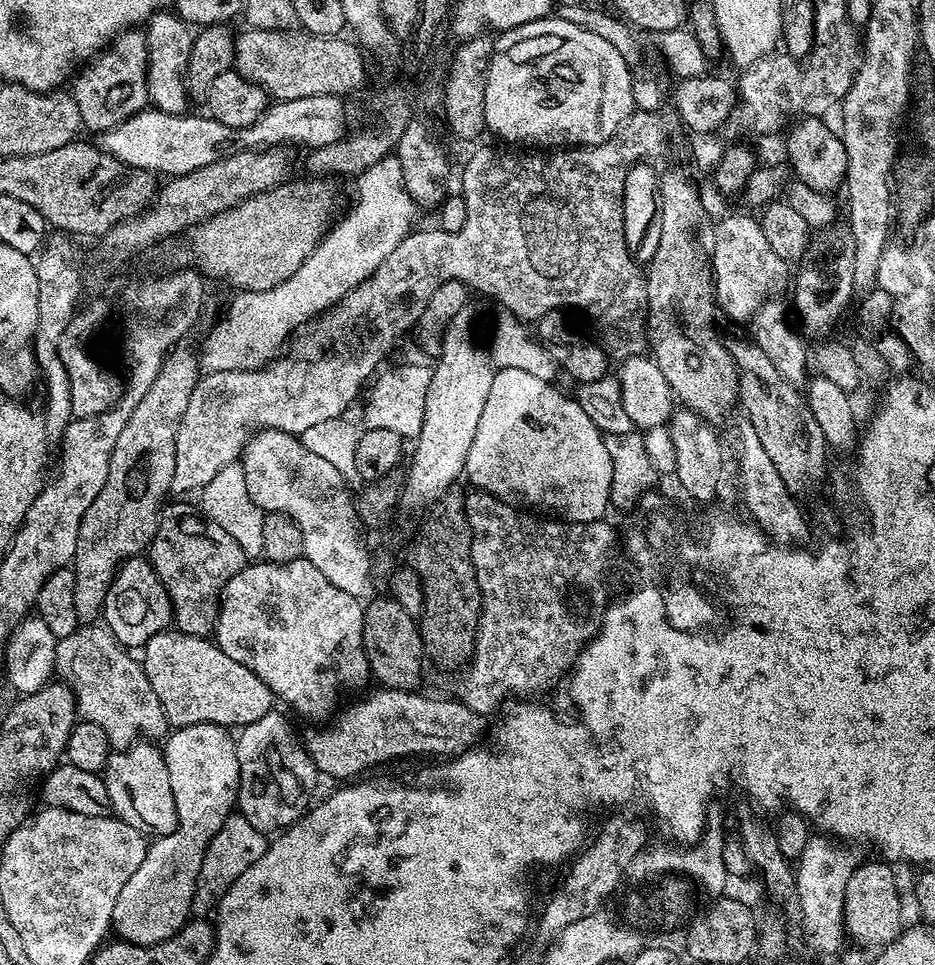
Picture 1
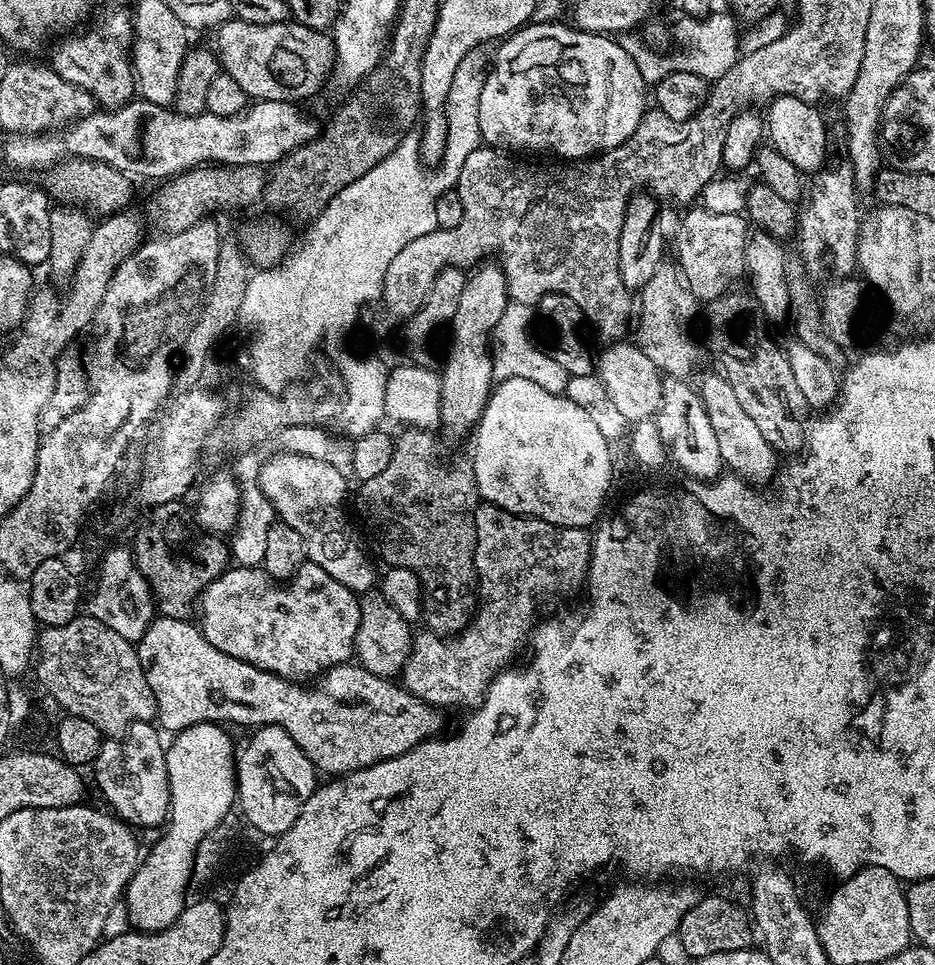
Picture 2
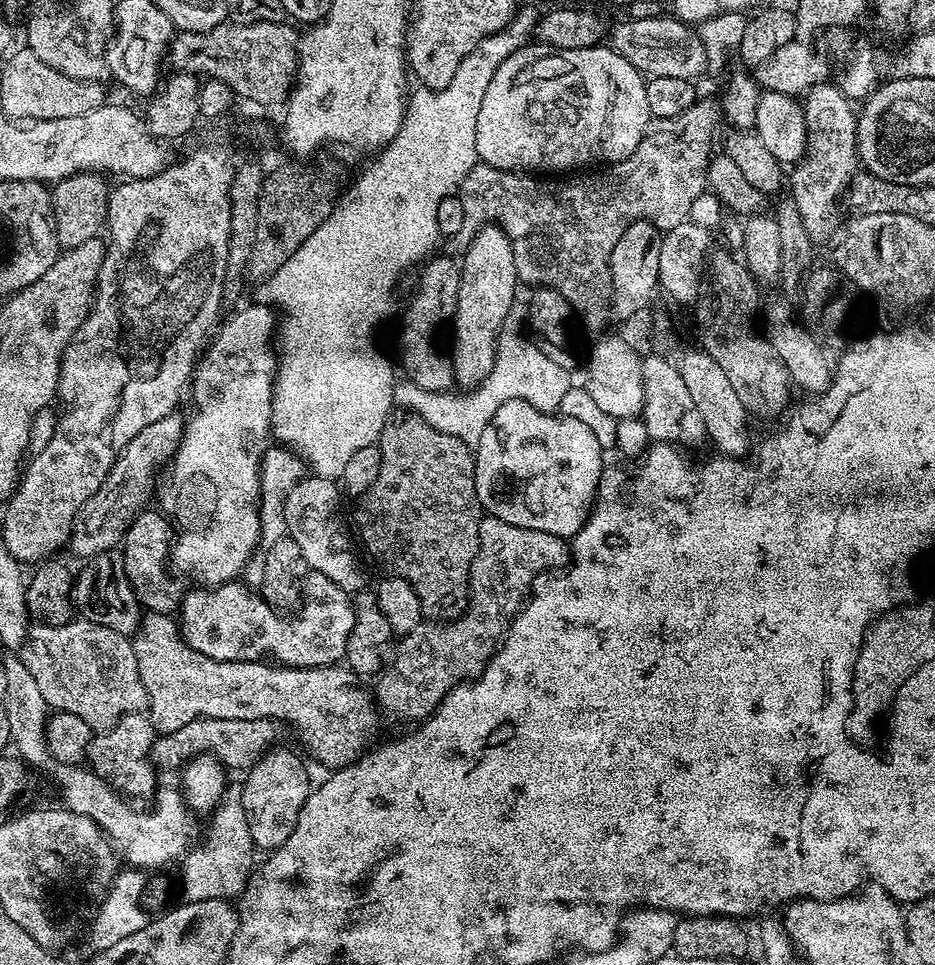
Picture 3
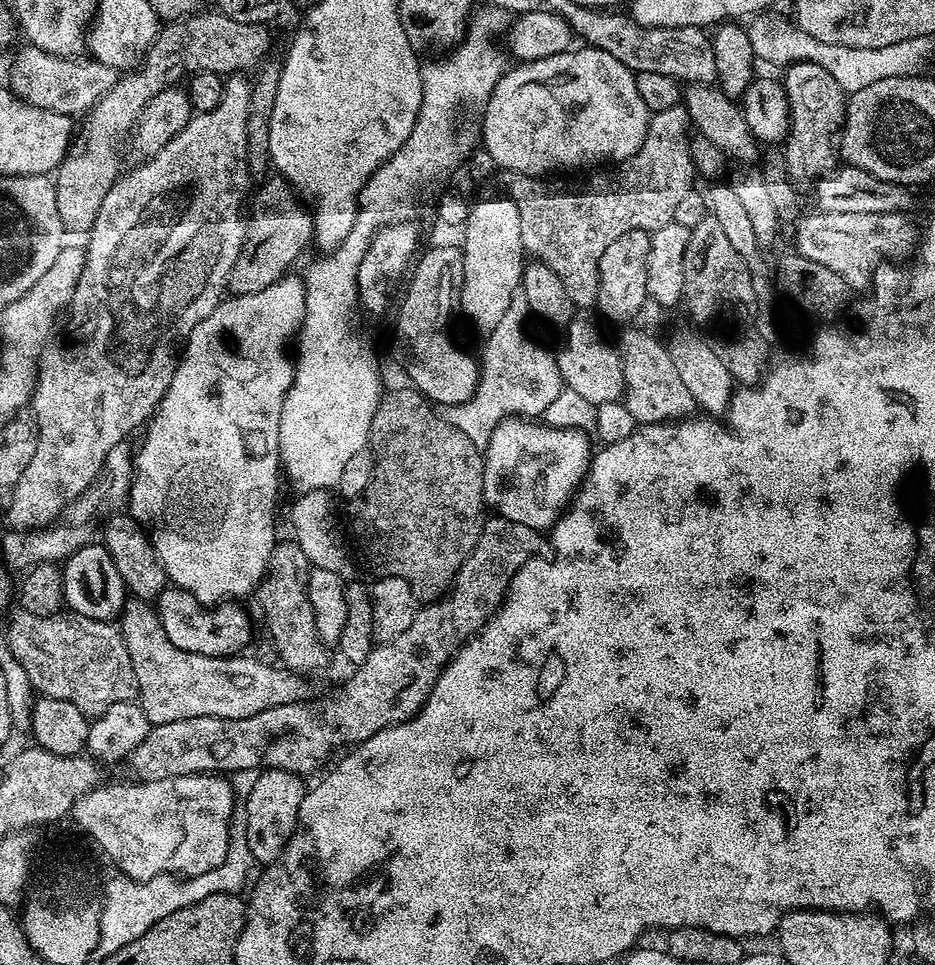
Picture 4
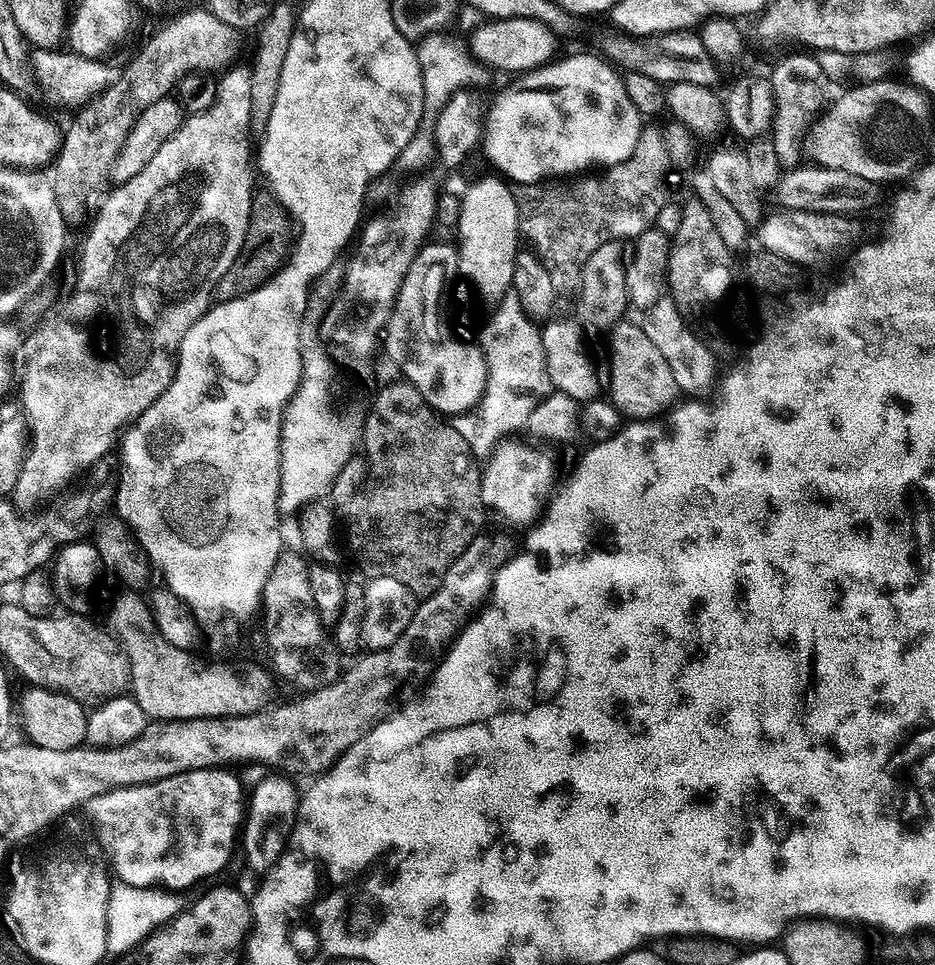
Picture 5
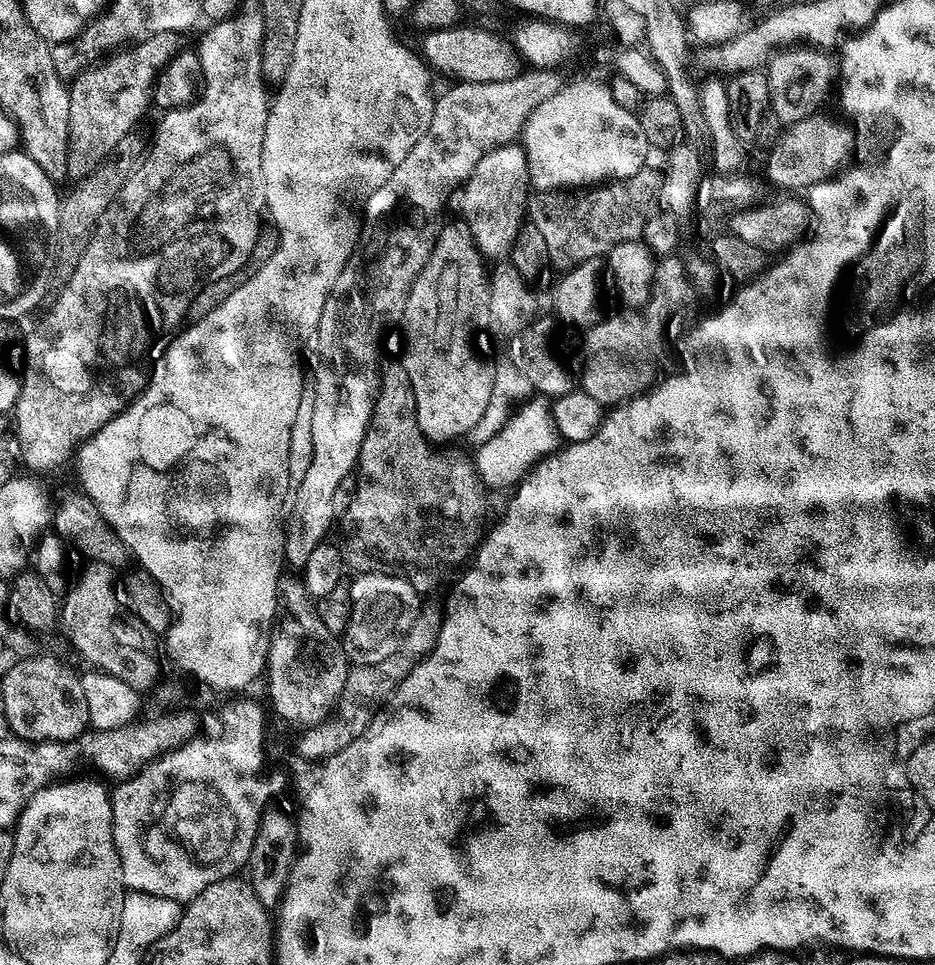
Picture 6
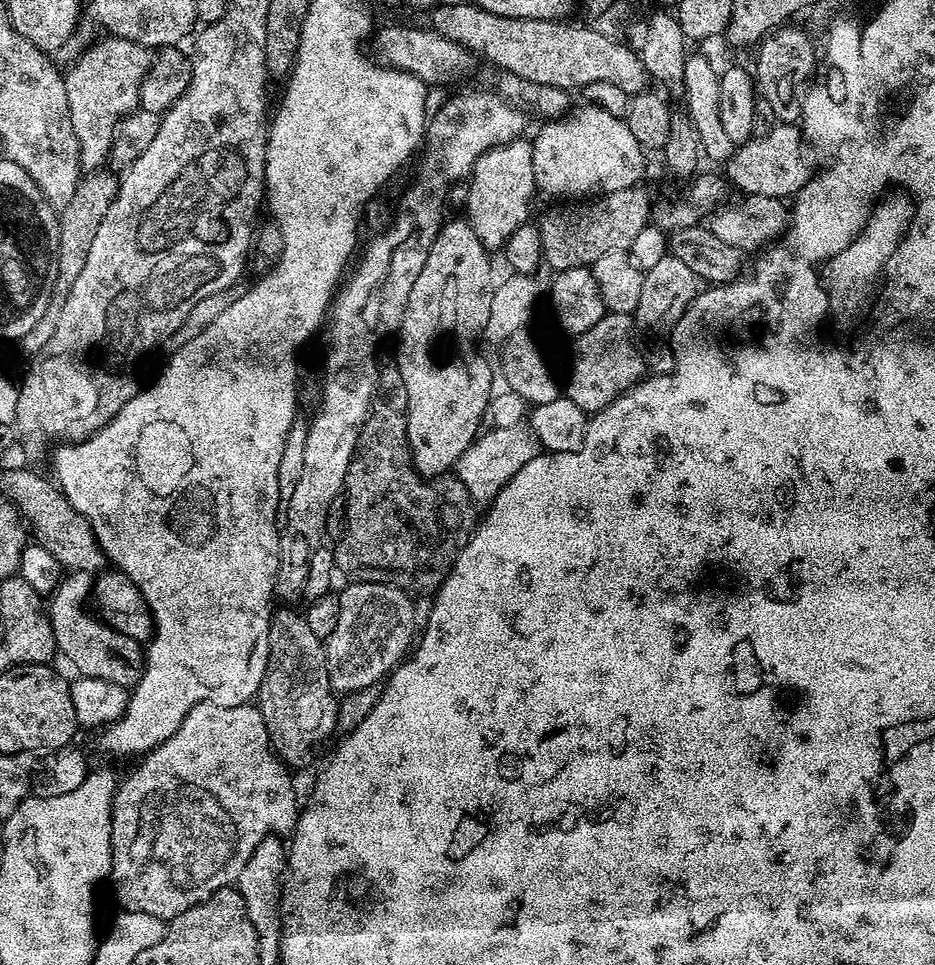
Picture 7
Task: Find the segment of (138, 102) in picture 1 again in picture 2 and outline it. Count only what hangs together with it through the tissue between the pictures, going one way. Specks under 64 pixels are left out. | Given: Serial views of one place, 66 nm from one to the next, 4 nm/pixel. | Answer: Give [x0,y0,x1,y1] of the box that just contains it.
[50,11,136,109]

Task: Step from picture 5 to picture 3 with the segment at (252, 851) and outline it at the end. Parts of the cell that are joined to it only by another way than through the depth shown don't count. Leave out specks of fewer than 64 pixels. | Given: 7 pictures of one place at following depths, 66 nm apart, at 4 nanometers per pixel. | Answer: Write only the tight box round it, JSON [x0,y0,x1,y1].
[242,750,310,849]

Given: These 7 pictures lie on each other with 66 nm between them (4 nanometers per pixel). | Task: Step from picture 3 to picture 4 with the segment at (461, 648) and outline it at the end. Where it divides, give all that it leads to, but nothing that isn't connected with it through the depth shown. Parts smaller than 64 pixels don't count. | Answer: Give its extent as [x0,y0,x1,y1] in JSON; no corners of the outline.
[252,518,540,774]

